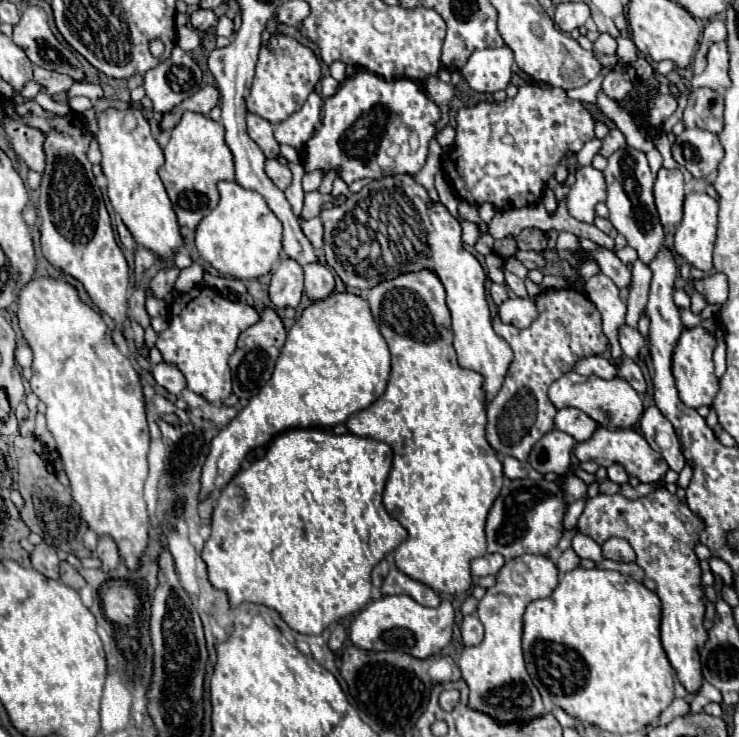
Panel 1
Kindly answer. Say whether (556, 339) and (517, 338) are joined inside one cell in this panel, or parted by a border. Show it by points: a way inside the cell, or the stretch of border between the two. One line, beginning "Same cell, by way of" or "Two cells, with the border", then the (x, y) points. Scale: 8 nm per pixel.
Same cell, by way of (541, 346), (535, 350)

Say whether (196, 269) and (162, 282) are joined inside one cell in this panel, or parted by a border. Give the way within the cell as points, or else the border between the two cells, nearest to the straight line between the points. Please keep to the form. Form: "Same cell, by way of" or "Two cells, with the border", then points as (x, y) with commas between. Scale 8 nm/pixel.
Two cells, with the border (173, 292), (174, 284), (178, 279), (178, 276), (180, 275), (181, 269)

